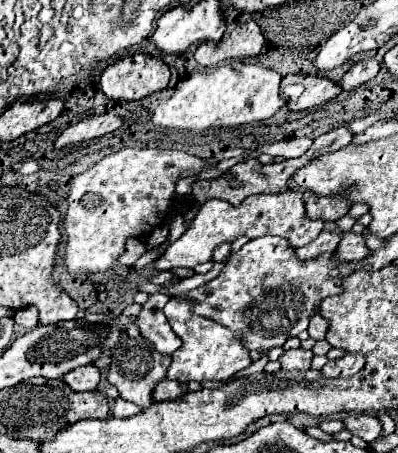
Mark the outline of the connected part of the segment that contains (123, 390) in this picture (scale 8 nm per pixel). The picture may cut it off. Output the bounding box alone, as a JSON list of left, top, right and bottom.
[107,342,171,410]

